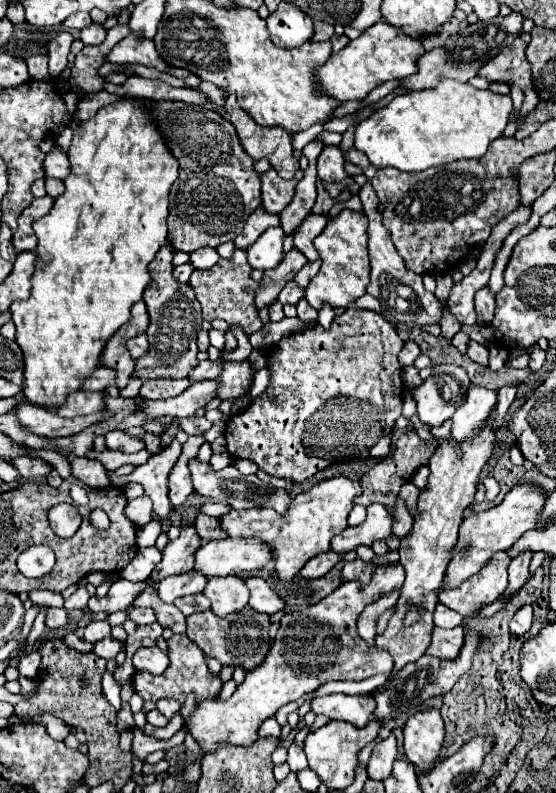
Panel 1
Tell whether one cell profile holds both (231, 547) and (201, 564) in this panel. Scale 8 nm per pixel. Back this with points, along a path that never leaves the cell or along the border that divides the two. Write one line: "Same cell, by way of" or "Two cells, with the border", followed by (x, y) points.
Same cell, by way of (215, 555)

